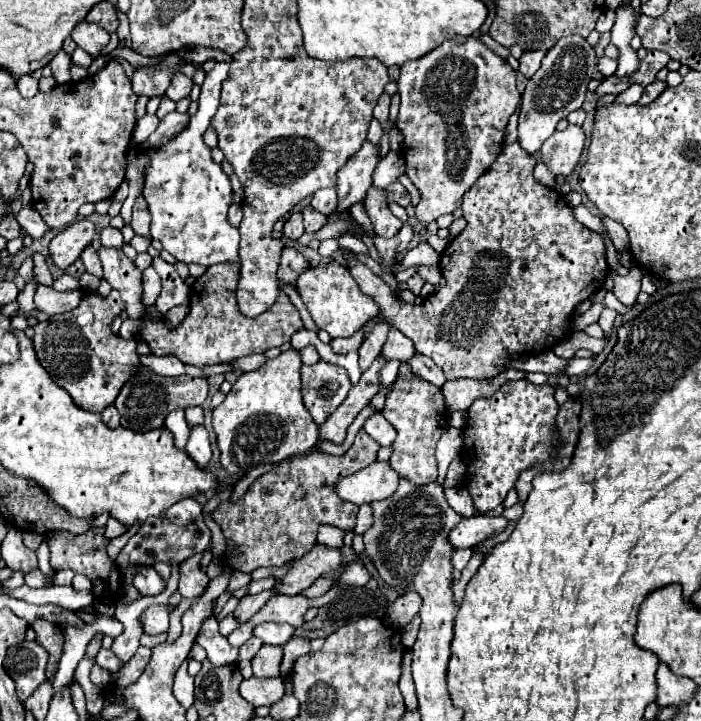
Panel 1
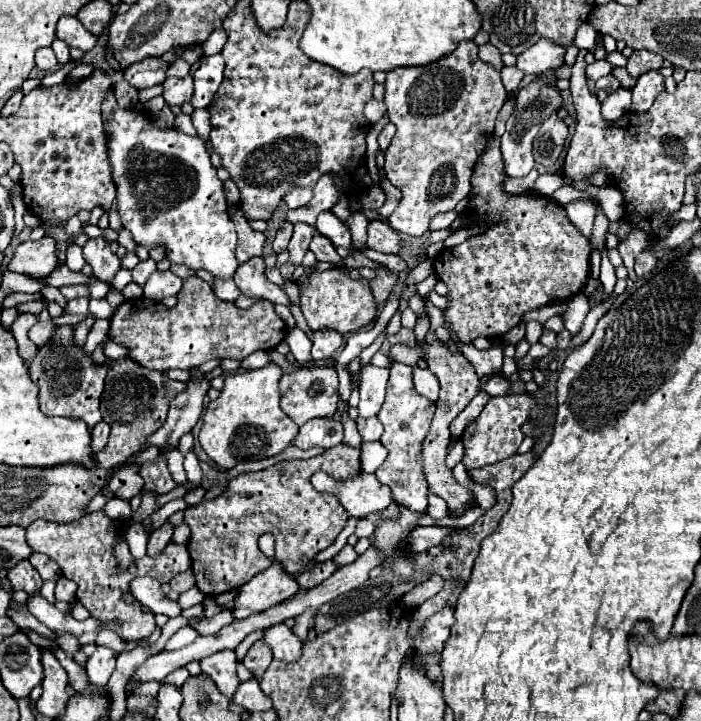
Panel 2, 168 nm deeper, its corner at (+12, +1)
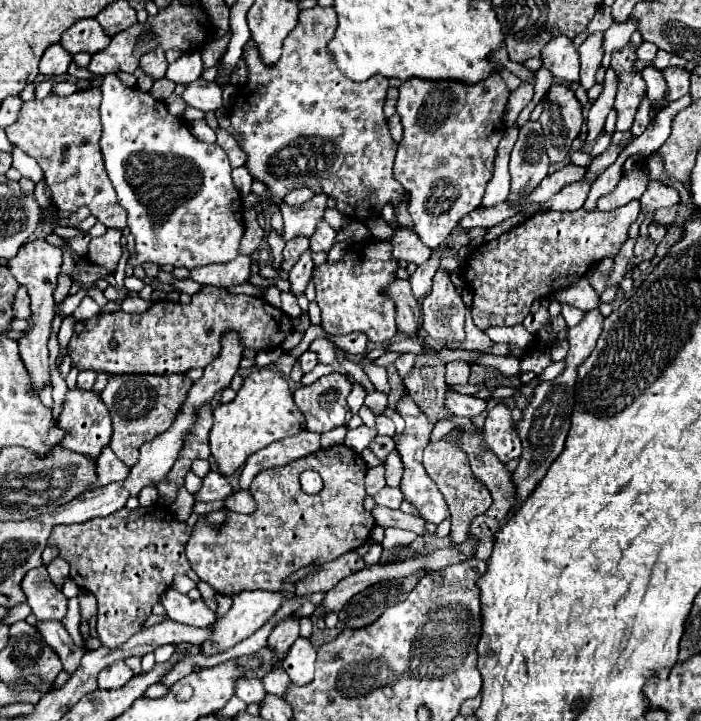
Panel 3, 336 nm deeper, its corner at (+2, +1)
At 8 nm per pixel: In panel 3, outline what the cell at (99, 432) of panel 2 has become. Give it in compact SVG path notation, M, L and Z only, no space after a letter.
M106 446L98 456L98 486L106 486L110 482L124 480L128 476L128 466L124 466L112 452L110 446Z

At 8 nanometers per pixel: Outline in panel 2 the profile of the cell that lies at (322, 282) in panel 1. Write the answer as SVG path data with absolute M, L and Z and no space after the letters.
M332 268L314 272L306 290L300 292L302 314L308 326L316 330L334 330L338 334L354 334L376 318L376 302L370 292L370 282L354 268Z

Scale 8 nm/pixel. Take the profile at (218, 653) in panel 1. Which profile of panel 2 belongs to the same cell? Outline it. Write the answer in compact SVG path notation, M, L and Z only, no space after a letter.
M216 652L204 660L200 660L202 672L214 680L218 690L232 698L236 688L240 686L240 680L236 676L236 654L234 652Z

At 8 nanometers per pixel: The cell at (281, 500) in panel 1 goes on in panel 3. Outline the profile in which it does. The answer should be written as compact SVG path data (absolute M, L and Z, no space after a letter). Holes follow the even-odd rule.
M340 444L326 450L318 450L302 460L294 460L294 464L286 464L280 468L262 470L250 484L250 494L256 500L256 510L252 514L238 514L232 510L226 512L226 520L220 526L208 522L208 514L202 514L192 528L192 536L186 544L186 556L192 564L192 570L200 576L200 580L208 582L218 594L234 596L244 590L280 590L284 580L308 566L310 562L330 562L350 550L362 546L374 526L374 518L370 512L364 510L364 476L366 476L366 462L358 452ZM304 470L314 470L322 476L324 488L318 494L304 494L300 488L300 474Z

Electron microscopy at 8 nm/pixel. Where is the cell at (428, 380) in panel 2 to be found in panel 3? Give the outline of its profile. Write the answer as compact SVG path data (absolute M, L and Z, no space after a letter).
M446 388L446 408L456 414L456 416L466 416L466 418L476 418L486 410L486 400L474 398L468 394L460 394L456 390Z

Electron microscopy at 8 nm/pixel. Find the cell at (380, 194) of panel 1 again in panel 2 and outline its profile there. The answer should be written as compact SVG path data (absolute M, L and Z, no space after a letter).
M372 220L368 224L368 248L384 252L384 254L400 254L402 244L396 230L392 230L382 220Z

